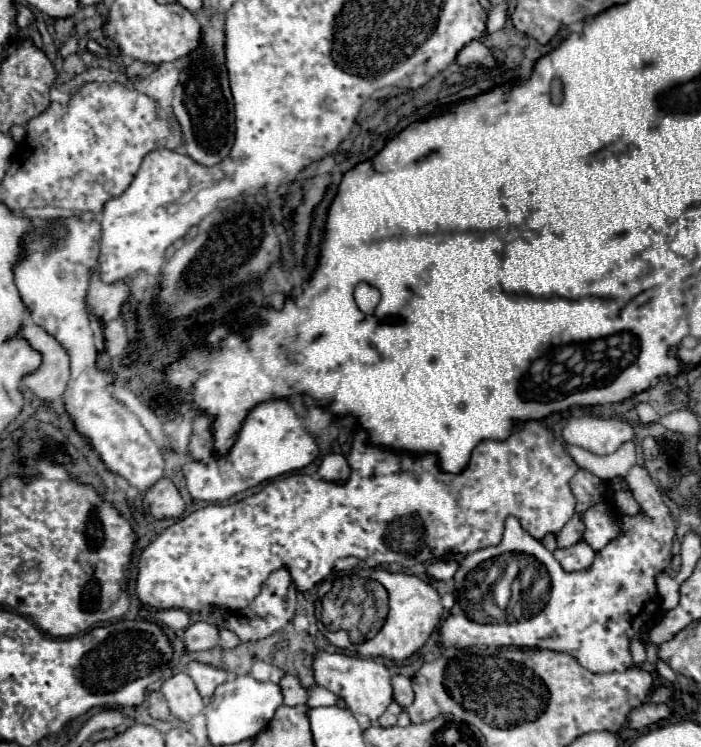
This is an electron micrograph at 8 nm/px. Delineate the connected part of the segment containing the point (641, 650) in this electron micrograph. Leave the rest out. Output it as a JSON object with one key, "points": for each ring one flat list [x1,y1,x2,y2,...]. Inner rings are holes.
{"points":[[641,639,631,641,631,655,633,655,633,665,643,665,645,663,645,647]]}

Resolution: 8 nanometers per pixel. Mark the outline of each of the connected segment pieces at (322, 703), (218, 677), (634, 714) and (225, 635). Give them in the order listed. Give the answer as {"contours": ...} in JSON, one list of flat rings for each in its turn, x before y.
{"contours":[[[315,685,311,691,309,691,309,701,307,701,309,707,329,707,329,705,335,705,335,707,343,707,347,709,347,705,343,703,343,699,339,699,335,693,327,691,325,687,319,687]],[[191,661,187,665,187,673,189,677,195,681,201,697,211,697,213,691,227,681,227,671,225,669,217,669,213,665,205,665,199,661]],[[645,703,629,713,629,727,643,729,643,727,655,725,667,717,671,717,671,709,665,703]],[[219,631,219,647,223,647,223,649,233,649,233,647,237,647,241,641,237,639,237,635,235,633,231,633,231,631]]]}

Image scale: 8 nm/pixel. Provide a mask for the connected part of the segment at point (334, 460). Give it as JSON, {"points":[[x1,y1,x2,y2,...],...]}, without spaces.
{"points":[[331,453,323,459,321,467,319,467,319,475,325,481,335,481,335,483,343,483,349,477,349,465,347,459,341,453]]}

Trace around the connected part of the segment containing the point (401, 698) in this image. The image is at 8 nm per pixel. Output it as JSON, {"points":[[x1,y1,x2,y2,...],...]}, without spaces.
{"points":[[395,675,393,677,393,699,401,707,409,707,413,703,413,689,411,689,411,679,405,675]]}

